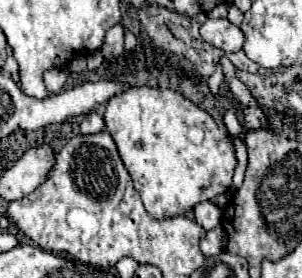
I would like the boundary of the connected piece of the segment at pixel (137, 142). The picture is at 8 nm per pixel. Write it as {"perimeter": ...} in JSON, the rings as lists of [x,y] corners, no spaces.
{"perimeter":[[[130,87],[106,103],[104,123],[120,157],[154,219],[184,215],[200,201],[212,201],[230,189],[236,167],[228,131],[192,101],[170,89]]]}

